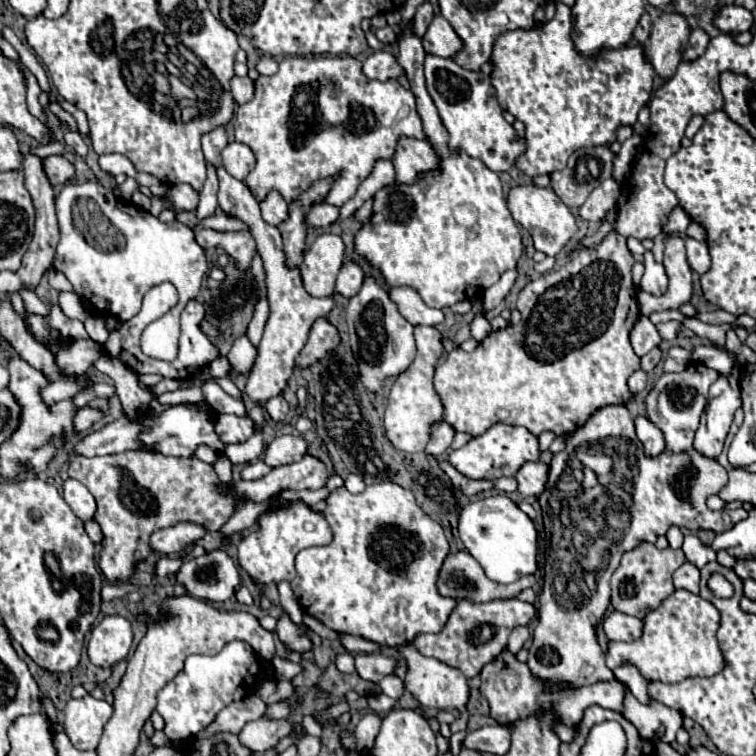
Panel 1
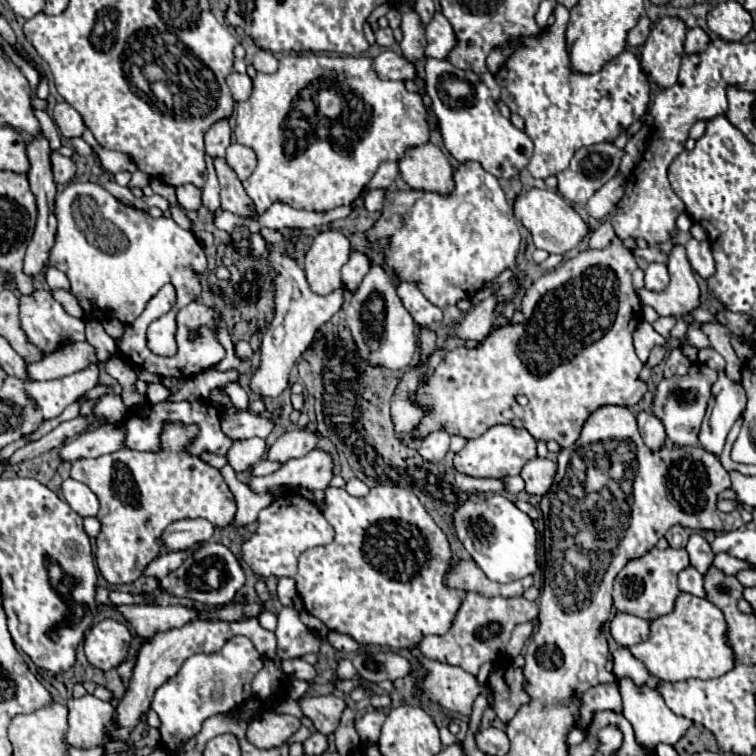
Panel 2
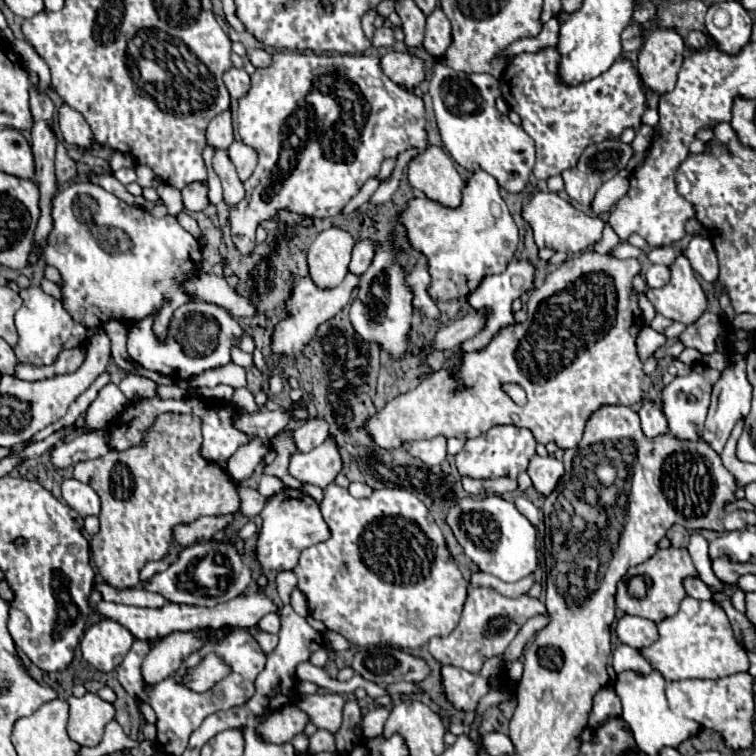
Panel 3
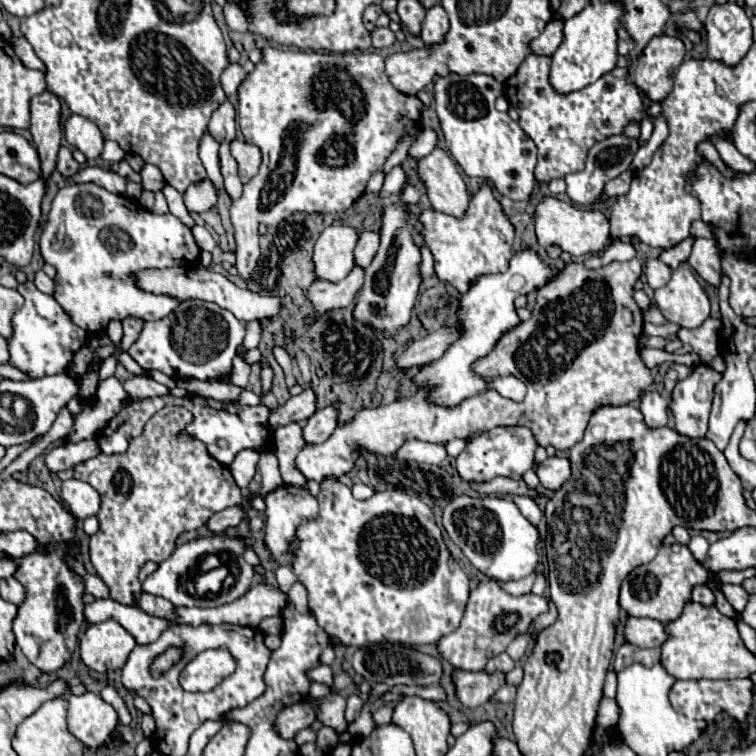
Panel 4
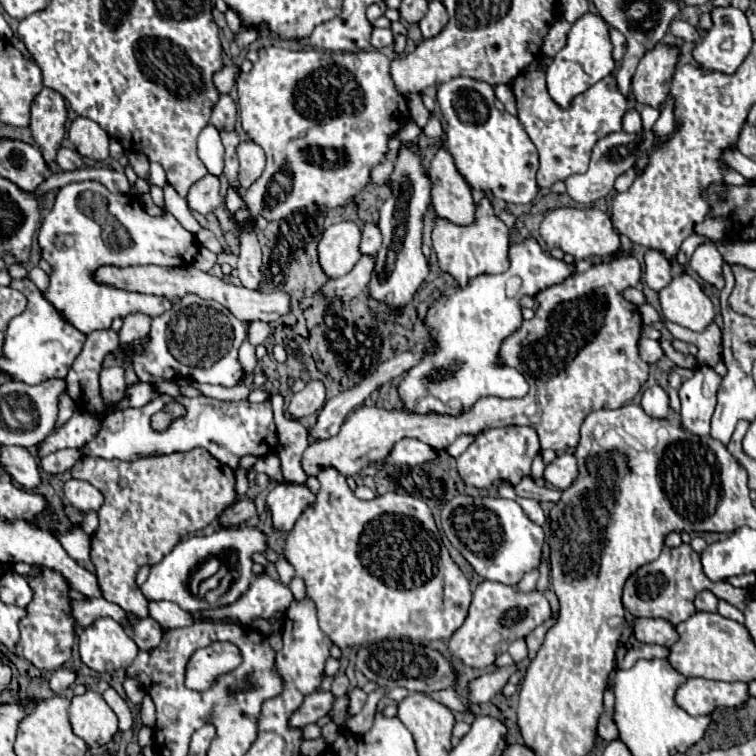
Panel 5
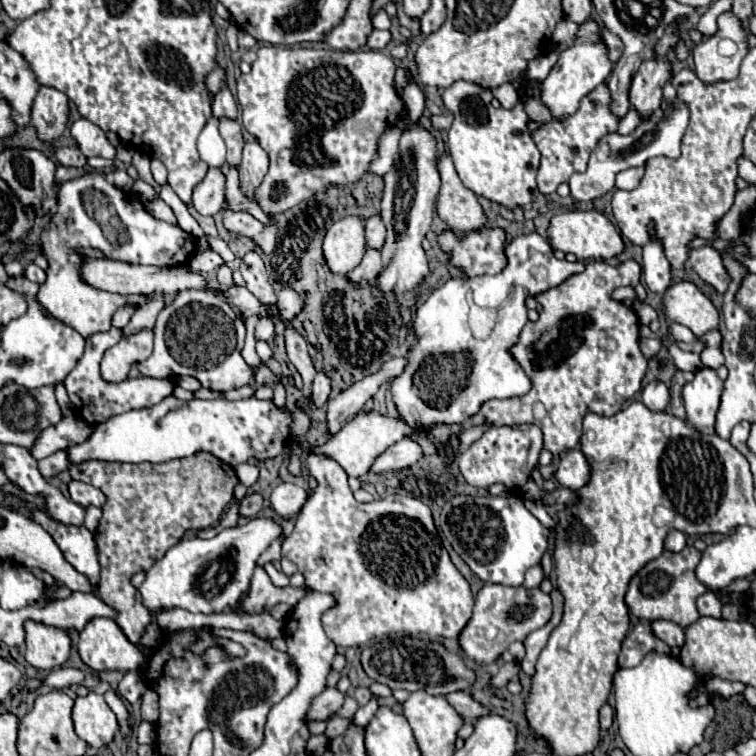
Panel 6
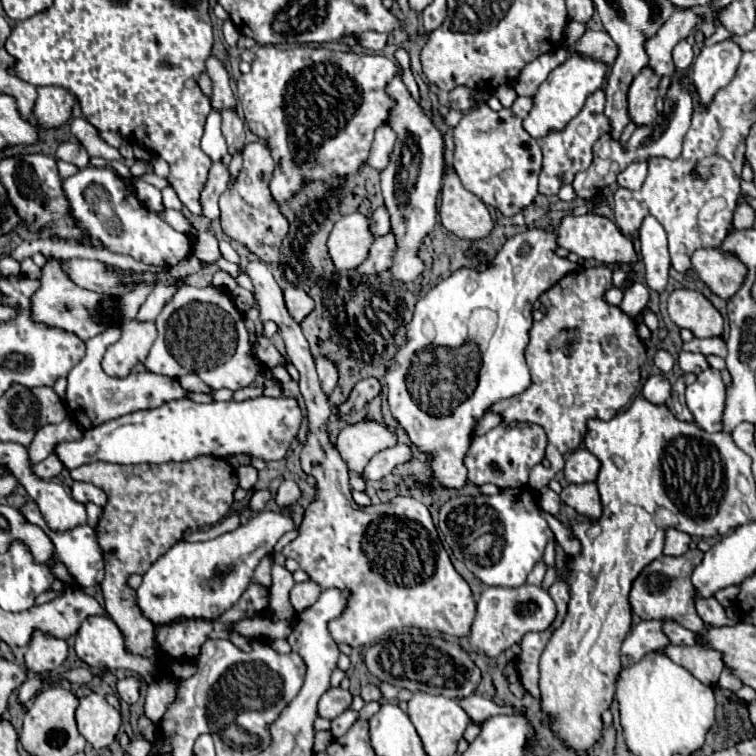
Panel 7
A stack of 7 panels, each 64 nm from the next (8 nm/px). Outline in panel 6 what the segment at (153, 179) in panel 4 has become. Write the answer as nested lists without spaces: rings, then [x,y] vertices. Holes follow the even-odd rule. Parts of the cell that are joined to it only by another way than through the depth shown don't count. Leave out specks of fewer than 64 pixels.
[[[152,160],[152,176],[154,176],[154,180],[160,184],[160,186],[164,186],[166,184],[166,166],[160,162],[160,160]]]

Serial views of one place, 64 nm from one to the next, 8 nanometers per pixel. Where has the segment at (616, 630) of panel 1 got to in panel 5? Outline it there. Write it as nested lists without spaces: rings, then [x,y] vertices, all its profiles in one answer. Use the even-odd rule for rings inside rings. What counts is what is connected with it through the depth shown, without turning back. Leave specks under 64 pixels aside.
[[[638,618],[634,624],[636,638],[650,644],[662,644],[666,648],[674,646],[678,642],[676,626],[666,620],[654,620],[654,618]]]

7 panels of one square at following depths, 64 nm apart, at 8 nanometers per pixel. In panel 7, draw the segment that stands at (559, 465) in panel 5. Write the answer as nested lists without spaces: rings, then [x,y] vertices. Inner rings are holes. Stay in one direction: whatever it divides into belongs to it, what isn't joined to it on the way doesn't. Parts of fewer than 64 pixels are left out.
[[[580,448],[566,458],[564,474],[566,474],[568,482],[584,484],[584,482],[594,482],[598,476],[598,470],[600,470],[598,458],[592,452],[588,452],[586,448]]]

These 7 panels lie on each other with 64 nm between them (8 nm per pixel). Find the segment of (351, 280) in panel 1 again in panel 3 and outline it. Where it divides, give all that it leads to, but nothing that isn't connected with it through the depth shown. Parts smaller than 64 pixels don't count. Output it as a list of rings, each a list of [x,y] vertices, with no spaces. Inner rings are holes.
[[[364,238],[360,240],[354,250],[352,250],[352,262],[350,262],[350,272],[352,274],[364,274],[374,258],[374,248],[376,248],[376,242],[370,240],[370,238]]]

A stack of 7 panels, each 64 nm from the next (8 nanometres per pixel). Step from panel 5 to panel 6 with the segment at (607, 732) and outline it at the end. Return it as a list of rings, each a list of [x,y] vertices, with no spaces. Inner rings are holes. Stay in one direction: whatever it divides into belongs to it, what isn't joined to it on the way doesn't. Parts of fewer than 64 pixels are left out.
[[[608,702],[600,710],[599,720],[600,720],[600,727],[602,730],[608,731],[612,726],[614,721],[614,712],[612,707],[609,706]]]

